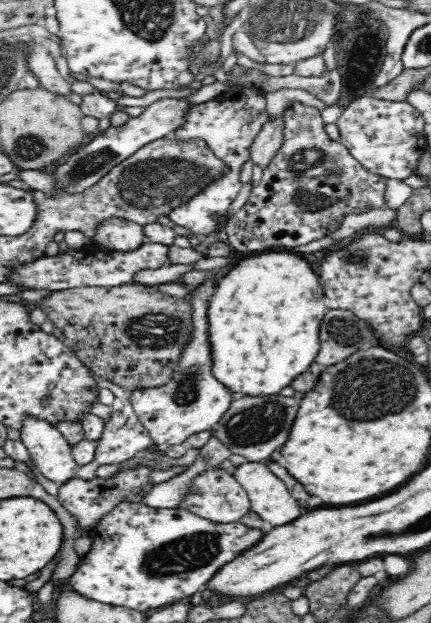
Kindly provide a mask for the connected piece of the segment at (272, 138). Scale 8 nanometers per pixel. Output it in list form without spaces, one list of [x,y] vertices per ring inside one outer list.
[[[284,116],[264,122],[260,132],[250,146],[250,158],[264,170],[284,140]]]

